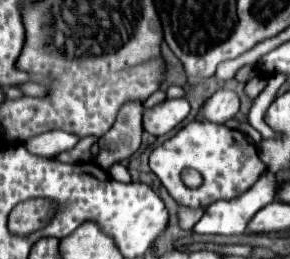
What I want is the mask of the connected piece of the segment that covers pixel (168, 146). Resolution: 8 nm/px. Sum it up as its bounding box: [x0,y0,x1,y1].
[149,122,267,208]

